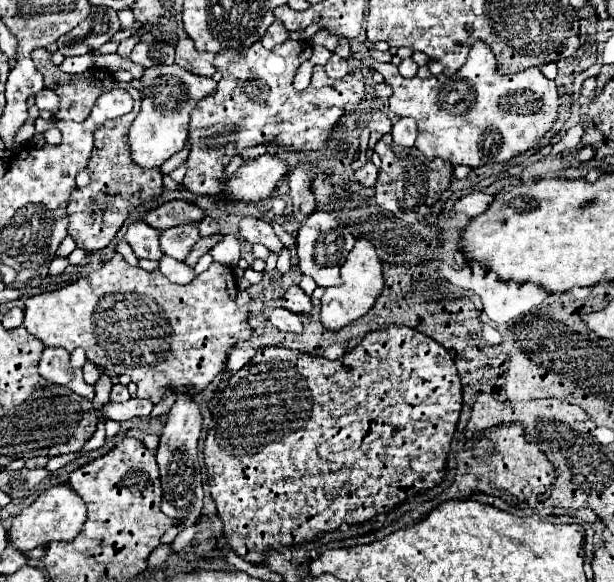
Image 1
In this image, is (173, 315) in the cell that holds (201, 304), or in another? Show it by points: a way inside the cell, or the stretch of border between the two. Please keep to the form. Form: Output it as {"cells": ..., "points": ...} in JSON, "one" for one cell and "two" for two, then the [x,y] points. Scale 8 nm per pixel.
{"cells":"one","points":[[190,309]]}

